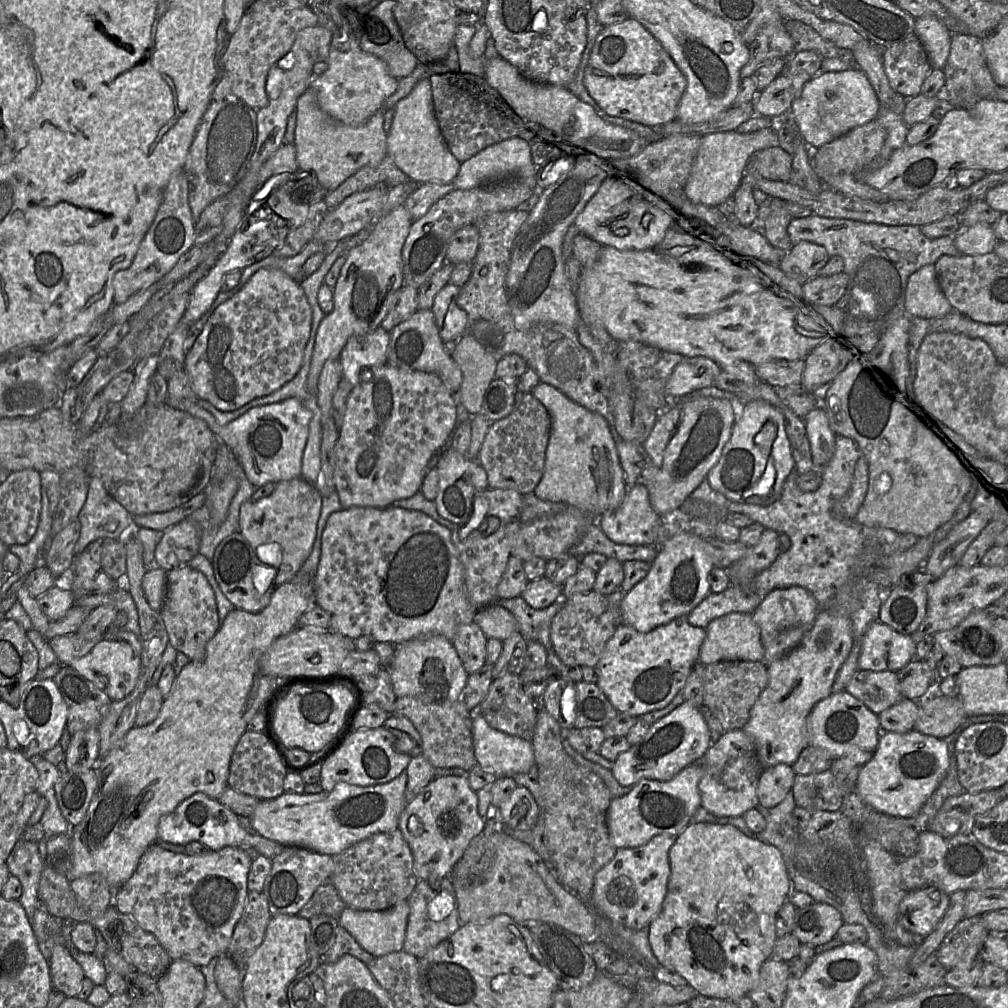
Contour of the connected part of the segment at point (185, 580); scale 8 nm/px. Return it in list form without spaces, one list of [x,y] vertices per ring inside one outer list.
[[[181,565],[167,572],[167,590],[160,615],[165,623],[169,643],[177,651],[186,654],[190,661],[202,661],[206,655],[208,642],[219,630],[218,607],[215,594],[204,574],[189,565]]]

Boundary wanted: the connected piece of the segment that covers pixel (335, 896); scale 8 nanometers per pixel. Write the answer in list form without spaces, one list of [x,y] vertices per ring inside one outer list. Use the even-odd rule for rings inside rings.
[[[331,881],[321,884],[310,900],[301,908],[298,916],[310,920],[315,915],[327,915],[339,919],[347,907]]]

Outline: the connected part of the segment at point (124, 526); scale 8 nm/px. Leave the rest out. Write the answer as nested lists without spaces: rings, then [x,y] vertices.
[[[92,476],[87,497],[79,516],[80,536],[74,554],[80,554],[98,539],[124,540],[133,535],[134,517],[106,490],[99,477]]]

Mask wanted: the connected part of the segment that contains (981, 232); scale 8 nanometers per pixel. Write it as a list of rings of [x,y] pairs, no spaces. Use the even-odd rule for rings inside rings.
[[[987,223],[964,227],[954,237],[956,248],[965,255],[992,252],[1000,241],[993,225]]]

